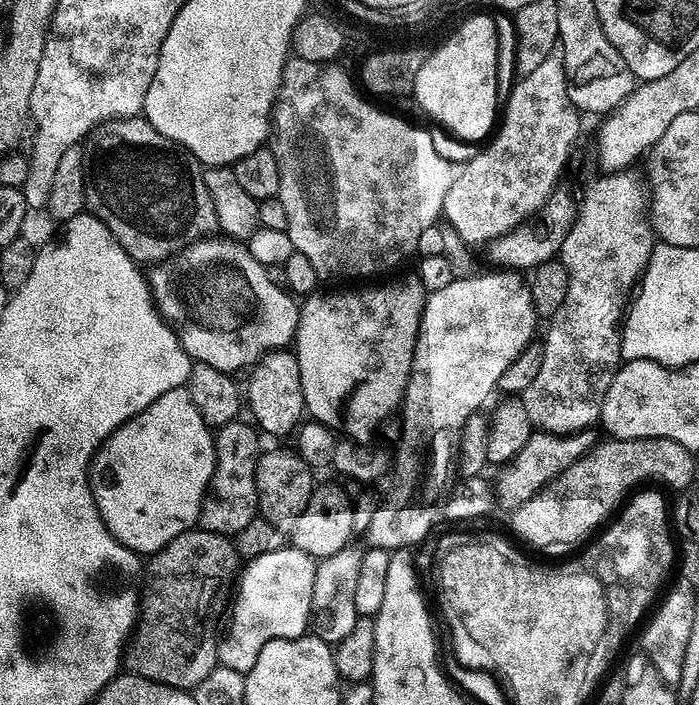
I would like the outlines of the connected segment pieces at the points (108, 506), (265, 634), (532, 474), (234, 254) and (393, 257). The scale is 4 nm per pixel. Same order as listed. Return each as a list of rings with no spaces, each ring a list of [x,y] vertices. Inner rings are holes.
[[[187,387],[166,390],[146,410],[118,426],[104,439],[92,456],[88,481],[102,522],[122,546],[137,554],[162,550],[178,534],[197,527],[204,495],[216,465],[216,438],[213,429],[198,414],[198,406],[190,398]]]
[[[285,546],[270,550],[270,554],[258,554],[258,558],[243,565],[230,604],[232,617],[228,620],[228,629],[225,632],[223,629],[216,646],[220,666],[246,674],[254,662],[258,662],[258,654],[262,654],[266,642],[298,638],[309,631],[317,563],[315,556]]]
[[[581,430],[554,434],[553,432],[533,431],[526,446],[522,446],[522,450],[513,458],[511,464],[503,465],[499,469],[500,477],[495,477],[494,491],[499,507],[515,510],[518,506],[530,502],[530,498],[534,498],[534,494],[541,492],[554,478],[558,478],[562,470],[578,462],[578,458],[582,458],[591,450],[598,440],[598,436],[595,436],[593,432],[592,430]]]
[[[231,238],[196,240],[179,253],[179,260],[180,272],[156,272],[150,276],[150,287],[160,315],[172,325],[181,346],[195,363],[236,374],[239,368],[251,369],[261,356],[287,349],[295,341],[300,304],[293,293],[268,277],[264,265],[254,262],[247,243]]]
[[[289,58],[284,67],[284,73],[282,74],[282,82],[280,83],[280,93],[276,95],[276,107],[273,108],[270,117],[270,147],[274,158],[278,158],[278,182],[280,183],[280,195],[279,199],[282,202],[282,206],[286,206],[286,222],[288,223],[288,237],[292,243],[295,251],[302,253],[304,257],[310,262],[310,266],[314,266],[314,270],[320,276],[321,281],[327,282],[327,280],[360,280],[356,282],[364,282],[367,276],[380,276],[383,272],[388,272],[391,268],[396,268],[408,255],[413,255],[416,252],[418,246],[418,237],[422,234],[422,230],[430,230],[441,219],[444,203],[446,202],[446,194],[450,190],[450,186],[454,186],[454,178],[458,171],[457,165],[452,165],[442,153],[436,149],[436,144],[432,141],[432,136],[424,128],[419,128],[416,124],[411,124],[408,120],[403,120],[400,116],[391,116],[388,112],[383,112],[380,108],[375,108],[371,104],[371,99],[365,98],[362,95],[361,89],[339,68],[339,63],[333,62],[331,64],[319,64],[318,62],[306,62],[305,60],[297,60],[295,58]]]

